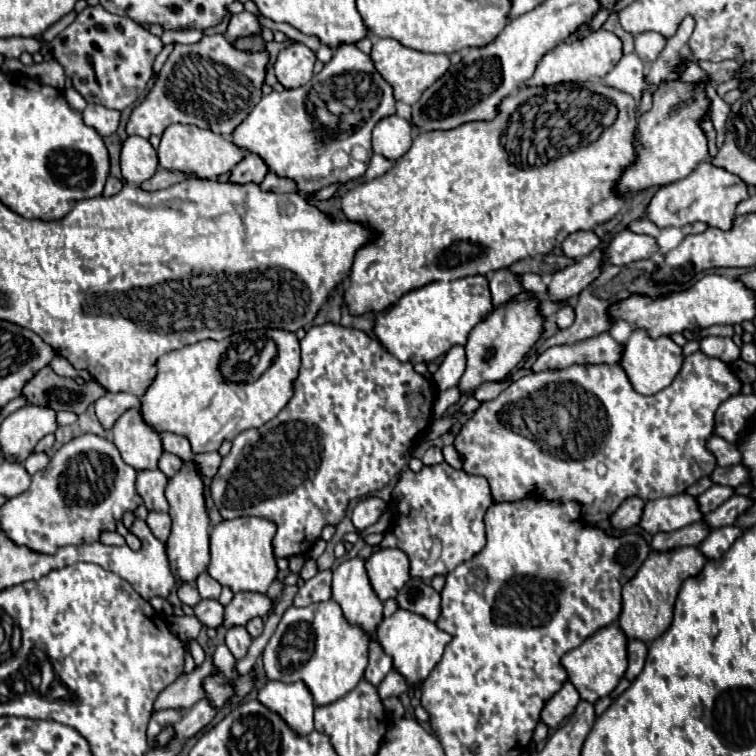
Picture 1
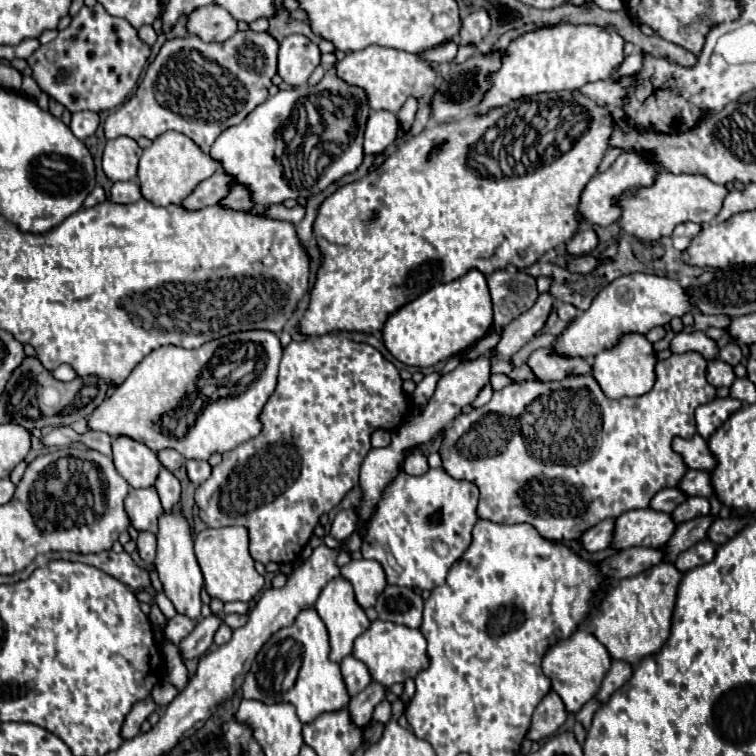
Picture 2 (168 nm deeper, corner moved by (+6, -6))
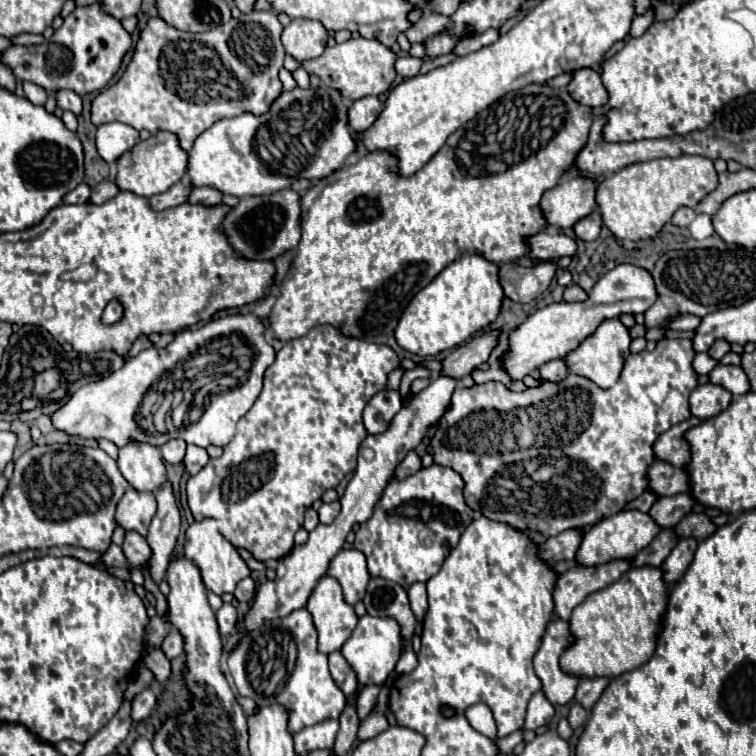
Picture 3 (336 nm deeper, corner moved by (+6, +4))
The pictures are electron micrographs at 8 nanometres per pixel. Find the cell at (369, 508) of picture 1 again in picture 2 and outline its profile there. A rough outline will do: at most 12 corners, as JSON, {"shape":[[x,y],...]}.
{"shape":[[339,510],[331,522],[329,536],[349,538],[355,532],[353,510]]}

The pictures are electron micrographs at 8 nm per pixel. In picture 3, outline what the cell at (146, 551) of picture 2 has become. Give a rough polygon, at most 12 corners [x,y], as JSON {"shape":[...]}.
{"shape":[[139,532],[125,534],[123,552],[135,568],[145,566],[151,548]]}

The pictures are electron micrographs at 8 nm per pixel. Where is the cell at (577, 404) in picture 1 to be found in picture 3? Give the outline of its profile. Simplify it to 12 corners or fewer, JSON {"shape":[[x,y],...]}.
{"shape":[[693,342],[597,388],[457,386],[435,464],[519,530],[593,526],[691,418]]}

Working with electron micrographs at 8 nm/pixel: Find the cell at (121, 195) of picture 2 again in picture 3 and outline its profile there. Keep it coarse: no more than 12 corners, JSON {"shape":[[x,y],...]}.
{"shape":[[103,180],[93,188],[89,202],[103,204],[117,196],[113,180]]}

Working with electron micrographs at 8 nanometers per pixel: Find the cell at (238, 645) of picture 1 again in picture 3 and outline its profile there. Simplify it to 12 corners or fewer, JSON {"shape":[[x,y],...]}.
{"shape":[[223,604],[215,612],[219,634],[233,632],[237,610]]}

